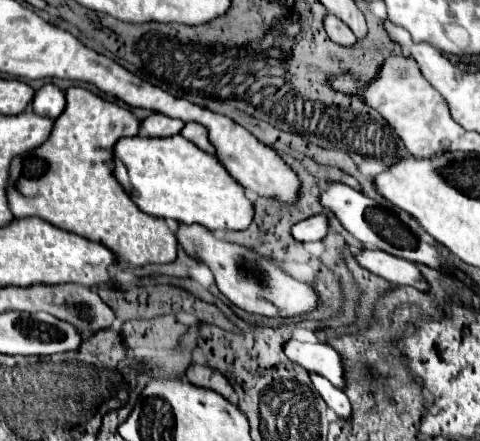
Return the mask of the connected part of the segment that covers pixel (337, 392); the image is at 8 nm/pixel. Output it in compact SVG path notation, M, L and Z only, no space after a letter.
M310 372L310 380L312 380L314 388L320 392L320 396L324 398L324 402L338 414L338 418L348 420L352 408L350 408L350 402L346 398L346 394L340 388L336 388L334 384L330 384L324 376L316 374L316 372Z

